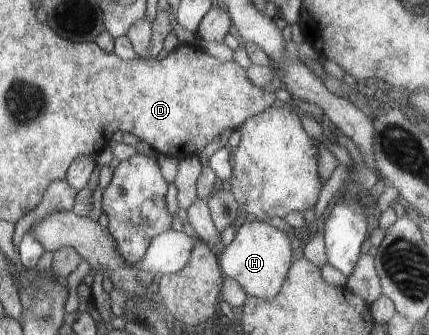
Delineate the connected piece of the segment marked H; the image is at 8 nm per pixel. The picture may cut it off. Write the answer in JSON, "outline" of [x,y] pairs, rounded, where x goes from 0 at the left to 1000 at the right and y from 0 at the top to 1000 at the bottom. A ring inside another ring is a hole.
{"outline":[[[597,654],[566,666],[552,684],[508,776],[520,821],[552,842],[578,884],[625,896],[641,887],[664,833],[678,785],[678,731],[655,684],[639,681],[613,654]]]}

